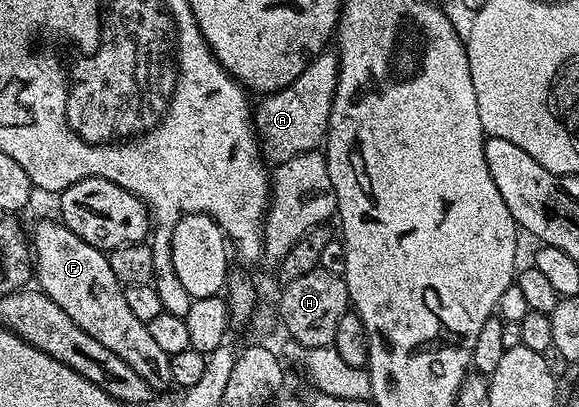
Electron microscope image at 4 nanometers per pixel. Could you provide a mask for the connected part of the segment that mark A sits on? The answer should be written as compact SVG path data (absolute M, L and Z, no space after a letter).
M327 49L310 60L304 73L300 73L292 85L267 94L259 107L257 104L252 123L260 140L261 154L271 164L283 163L300 153L317 151L323 146L337 84L338 57L333 50Z

